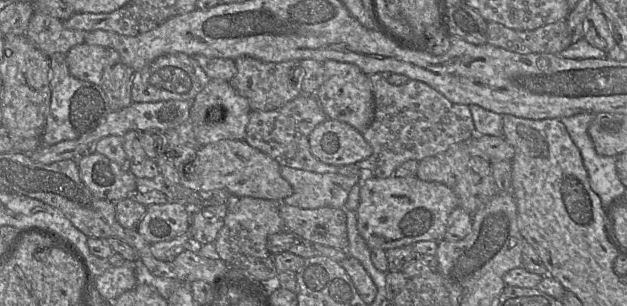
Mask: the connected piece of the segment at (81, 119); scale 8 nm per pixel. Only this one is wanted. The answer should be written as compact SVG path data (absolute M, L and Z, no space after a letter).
M56 53L49 57L51 77L51 101L45 126L41 135L43 145L54 145L65 140L75 140L93 131L104 122L112 111L100 85L72 76L66 63L66 54Z

